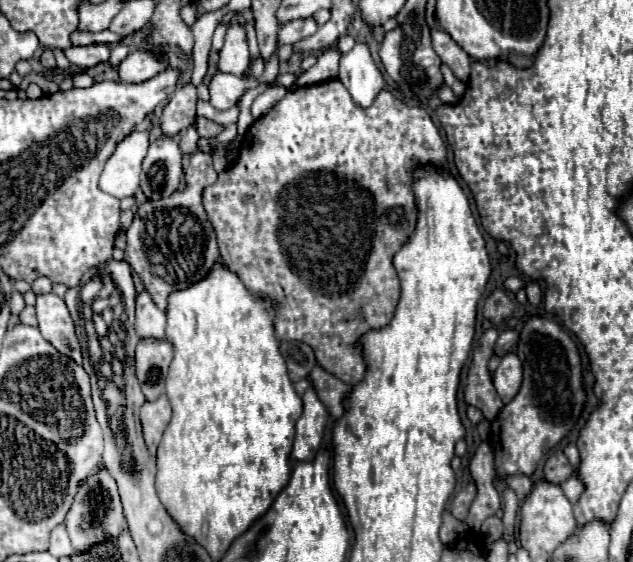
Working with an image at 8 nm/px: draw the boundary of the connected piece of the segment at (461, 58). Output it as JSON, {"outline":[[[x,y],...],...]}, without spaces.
{"outline":[[[432,30],[432,42],[434,42],[434,50],[442,58],[442,62],[454,72],[454,76],[460,82],[466,84],[468,76],[470,76],[472,58],[444,30]]]}

